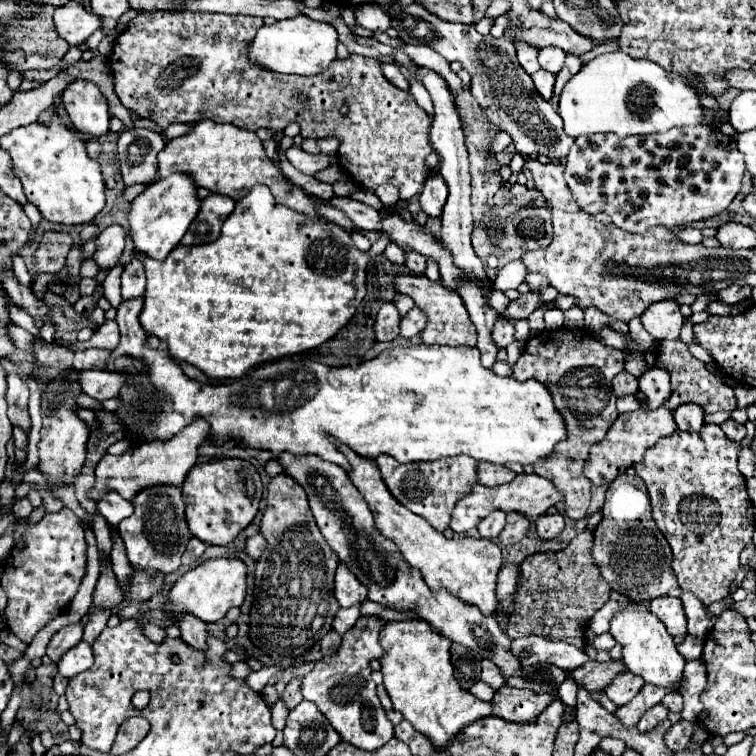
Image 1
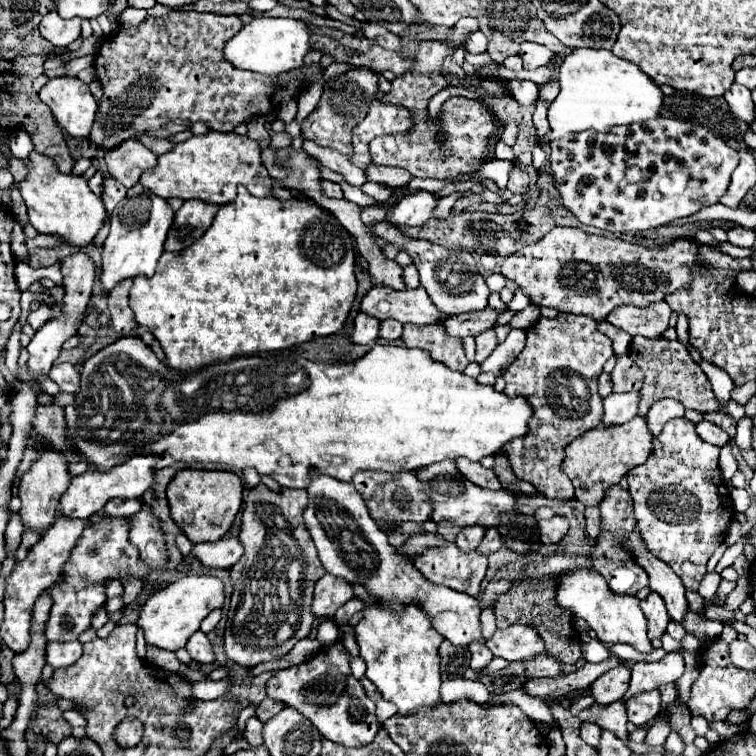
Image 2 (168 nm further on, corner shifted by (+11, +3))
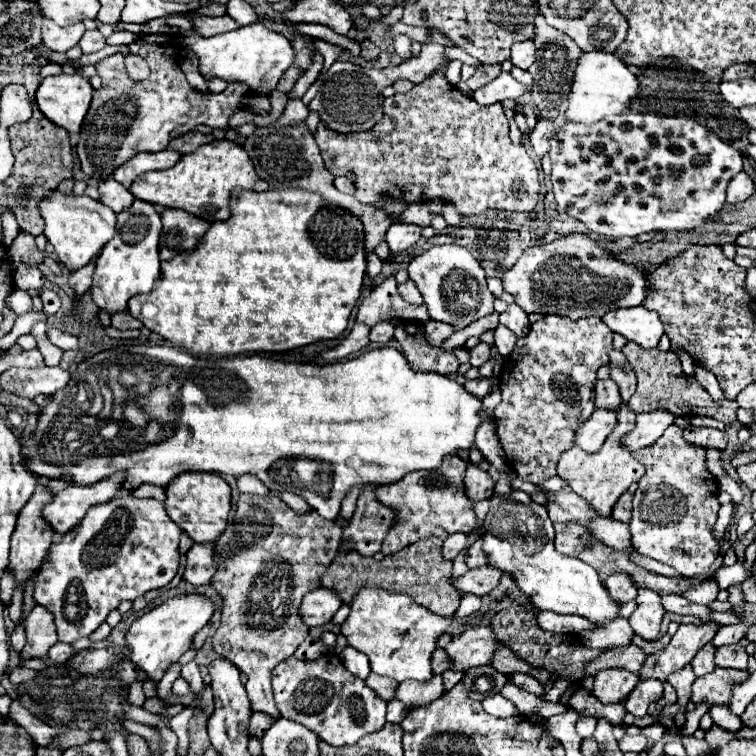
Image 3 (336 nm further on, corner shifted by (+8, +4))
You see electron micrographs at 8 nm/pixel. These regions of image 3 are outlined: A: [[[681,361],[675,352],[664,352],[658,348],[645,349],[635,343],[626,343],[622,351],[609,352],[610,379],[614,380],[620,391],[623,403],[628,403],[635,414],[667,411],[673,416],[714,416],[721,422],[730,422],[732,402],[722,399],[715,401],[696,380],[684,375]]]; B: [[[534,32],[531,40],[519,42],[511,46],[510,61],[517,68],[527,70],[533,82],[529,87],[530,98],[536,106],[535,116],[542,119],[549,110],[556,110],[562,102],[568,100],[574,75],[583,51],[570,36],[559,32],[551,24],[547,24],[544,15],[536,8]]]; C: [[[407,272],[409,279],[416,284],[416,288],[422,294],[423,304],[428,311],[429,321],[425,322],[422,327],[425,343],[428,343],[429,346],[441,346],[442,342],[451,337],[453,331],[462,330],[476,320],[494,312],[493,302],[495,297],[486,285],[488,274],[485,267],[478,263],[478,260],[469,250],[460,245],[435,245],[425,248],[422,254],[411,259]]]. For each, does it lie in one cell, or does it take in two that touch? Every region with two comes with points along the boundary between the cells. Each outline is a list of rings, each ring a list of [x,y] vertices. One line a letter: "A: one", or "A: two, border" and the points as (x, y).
A: two, border (622, 351), (621, 353), (629, 363), (636, 378), (635, 390), (627, 402)
B: two, border (531, 38), (535, 48), (536, 59), (528, 70)
C: two, border (429, 320), (434, 319), (437, 322), (445, 322), (453, 330)

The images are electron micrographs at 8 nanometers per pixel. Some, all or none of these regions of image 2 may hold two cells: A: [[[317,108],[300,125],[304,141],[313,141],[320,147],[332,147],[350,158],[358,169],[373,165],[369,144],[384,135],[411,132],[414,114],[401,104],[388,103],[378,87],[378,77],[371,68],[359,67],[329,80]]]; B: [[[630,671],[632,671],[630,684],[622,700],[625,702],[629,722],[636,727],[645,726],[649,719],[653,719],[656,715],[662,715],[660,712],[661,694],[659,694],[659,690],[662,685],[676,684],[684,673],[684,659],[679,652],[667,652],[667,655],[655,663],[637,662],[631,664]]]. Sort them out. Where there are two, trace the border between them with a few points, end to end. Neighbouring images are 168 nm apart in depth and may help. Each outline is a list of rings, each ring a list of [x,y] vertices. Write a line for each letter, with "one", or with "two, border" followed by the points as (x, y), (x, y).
A: two, border (379, 91), (368, 104), (364, 117), (350, 132), (350, 157)
B: two, border (658, 690), (641, 692), (624, 701)

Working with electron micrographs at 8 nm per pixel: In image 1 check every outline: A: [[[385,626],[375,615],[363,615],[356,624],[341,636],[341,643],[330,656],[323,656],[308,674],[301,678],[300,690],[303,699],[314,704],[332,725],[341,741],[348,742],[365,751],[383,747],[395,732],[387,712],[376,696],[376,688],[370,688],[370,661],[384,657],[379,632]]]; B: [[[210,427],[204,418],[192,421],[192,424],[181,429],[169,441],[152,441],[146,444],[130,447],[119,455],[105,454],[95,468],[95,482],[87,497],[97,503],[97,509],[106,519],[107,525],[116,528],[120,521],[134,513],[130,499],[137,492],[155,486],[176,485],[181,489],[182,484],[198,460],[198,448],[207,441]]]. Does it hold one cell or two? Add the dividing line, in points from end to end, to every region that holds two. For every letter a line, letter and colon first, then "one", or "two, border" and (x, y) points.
A: one
B: two, border (129, 501), (117, 492), (109, 491), (97, 503)

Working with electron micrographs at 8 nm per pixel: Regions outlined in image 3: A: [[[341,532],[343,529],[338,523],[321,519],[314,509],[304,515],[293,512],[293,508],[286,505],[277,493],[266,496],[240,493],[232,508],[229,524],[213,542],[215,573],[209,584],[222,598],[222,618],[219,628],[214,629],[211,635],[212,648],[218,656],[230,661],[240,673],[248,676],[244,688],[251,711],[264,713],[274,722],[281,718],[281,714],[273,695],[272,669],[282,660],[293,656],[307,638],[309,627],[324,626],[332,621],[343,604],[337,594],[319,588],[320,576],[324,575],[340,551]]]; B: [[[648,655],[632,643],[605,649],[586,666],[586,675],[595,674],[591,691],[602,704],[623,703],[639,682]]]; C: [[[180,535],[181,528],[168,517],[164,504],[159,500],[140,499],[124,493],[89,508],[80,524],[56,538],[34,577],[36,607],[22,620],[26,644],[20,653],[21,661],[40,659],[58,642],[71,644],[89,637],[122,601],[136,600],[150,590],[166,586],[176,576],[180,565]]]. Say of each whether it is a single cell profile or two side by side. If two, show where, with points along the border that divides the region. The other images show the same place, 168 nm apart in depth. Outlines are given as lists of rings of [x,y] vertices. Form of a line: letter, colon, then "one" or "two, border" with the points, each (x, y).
A: two, border (318, 588), (316, 587), (309, 591), (301, 599), (298, 607), (299, 617), (309, 626)
B: two, border (594, 673), (605, 667), (624, 667), (638, 675)
C: two, border (36, 606), (42, 606), (52, 615), (56, 636), (59, 641)

